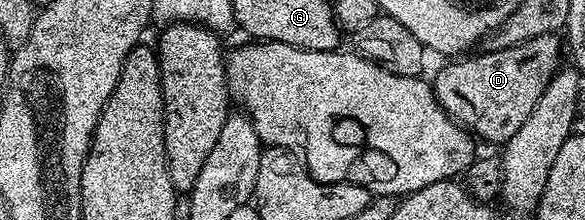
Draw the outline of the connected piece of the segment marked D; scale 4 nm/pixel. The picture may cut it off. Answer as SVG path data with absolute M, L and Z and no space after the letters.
M537 36L523 44L513 44L510 48L489 50L483 56L467 55L465 58L446 62L432 79L434 96L443 110L461 124L467 132L479 141L504 146L516 130L528 122L528 114L536 110L540 94L558 73L564 48L558 45L559 37Z

